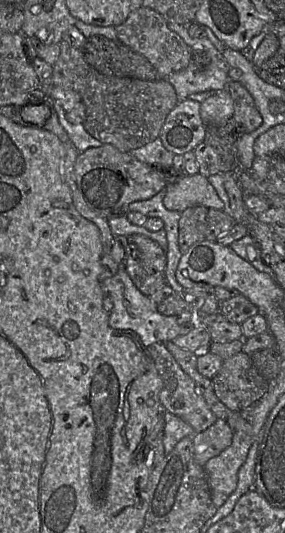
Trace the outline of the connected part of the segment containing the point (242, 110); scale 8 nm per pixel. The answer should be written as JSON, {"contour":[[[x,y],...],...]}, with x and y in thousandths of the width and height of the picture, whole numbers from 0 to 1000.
{"contour":[[[807,150],[793,163],[818,188],[818,223],[846,238],[853,251],[916,236],[923,221],[891,186],[842,152]]]}

